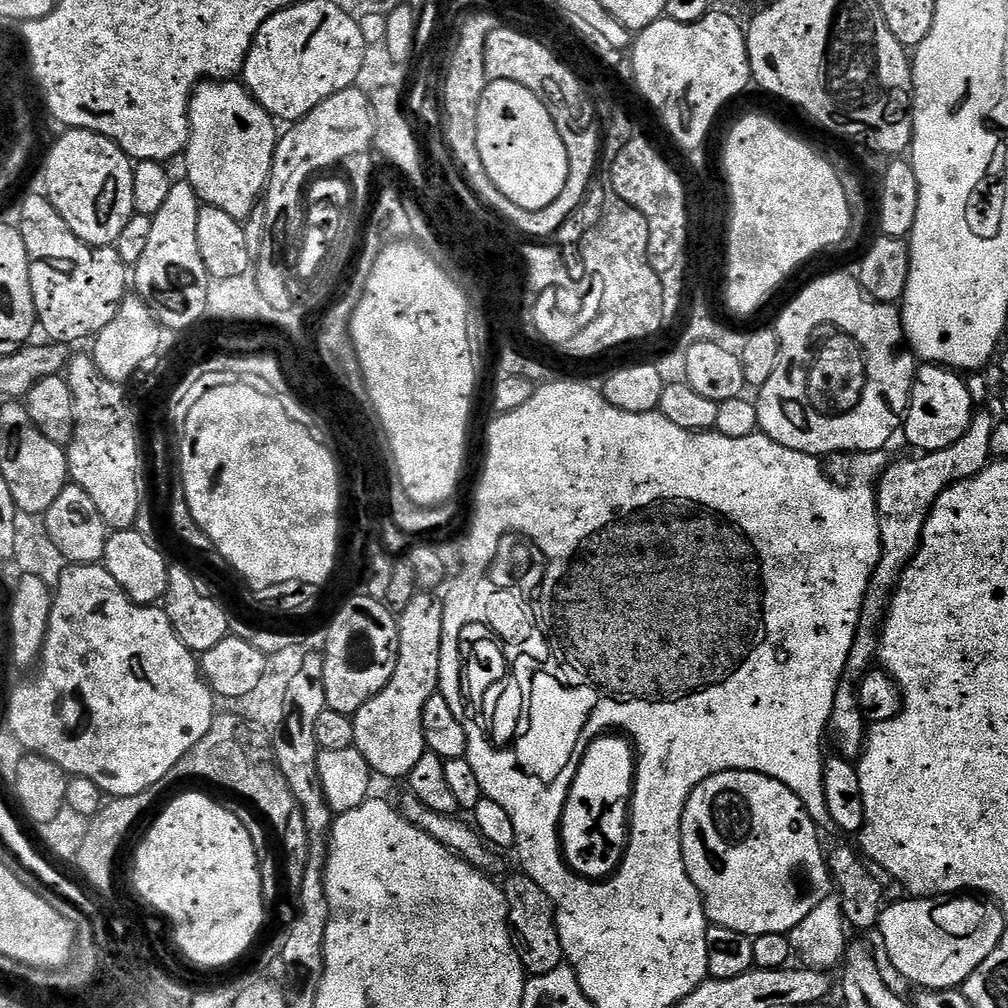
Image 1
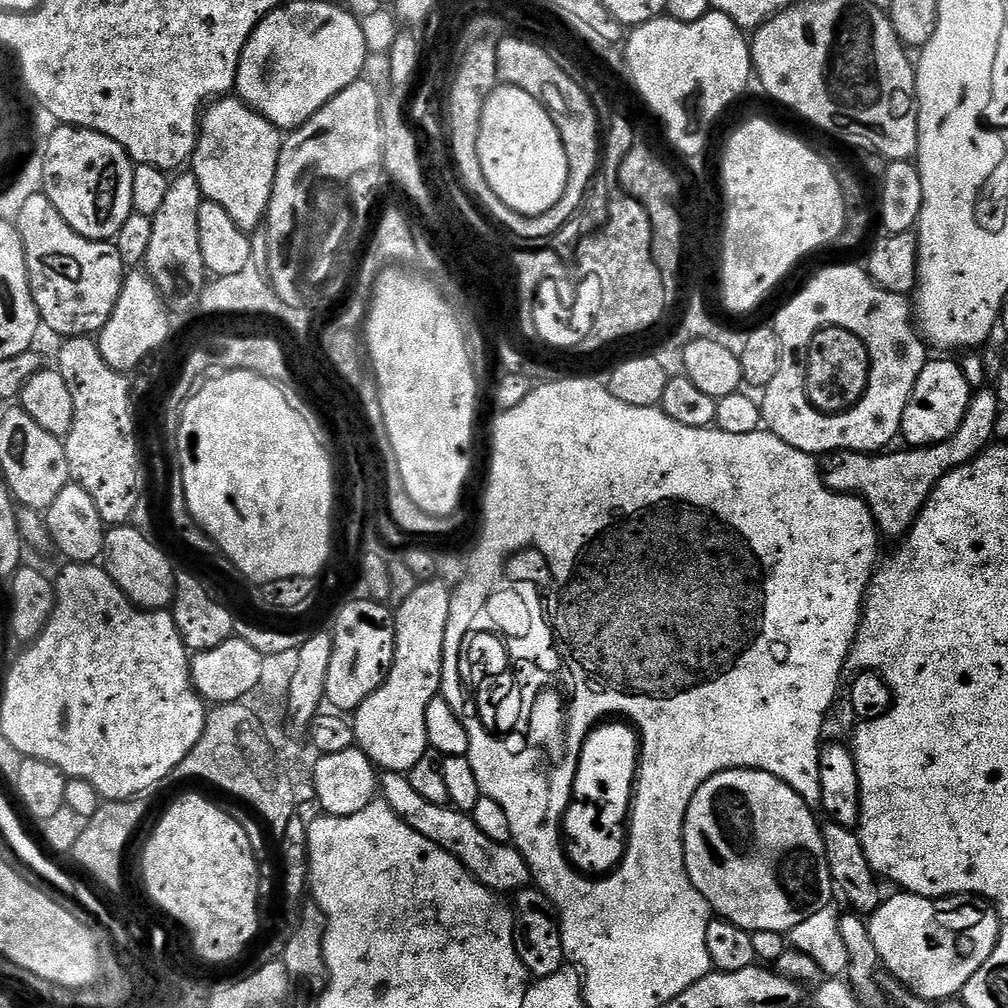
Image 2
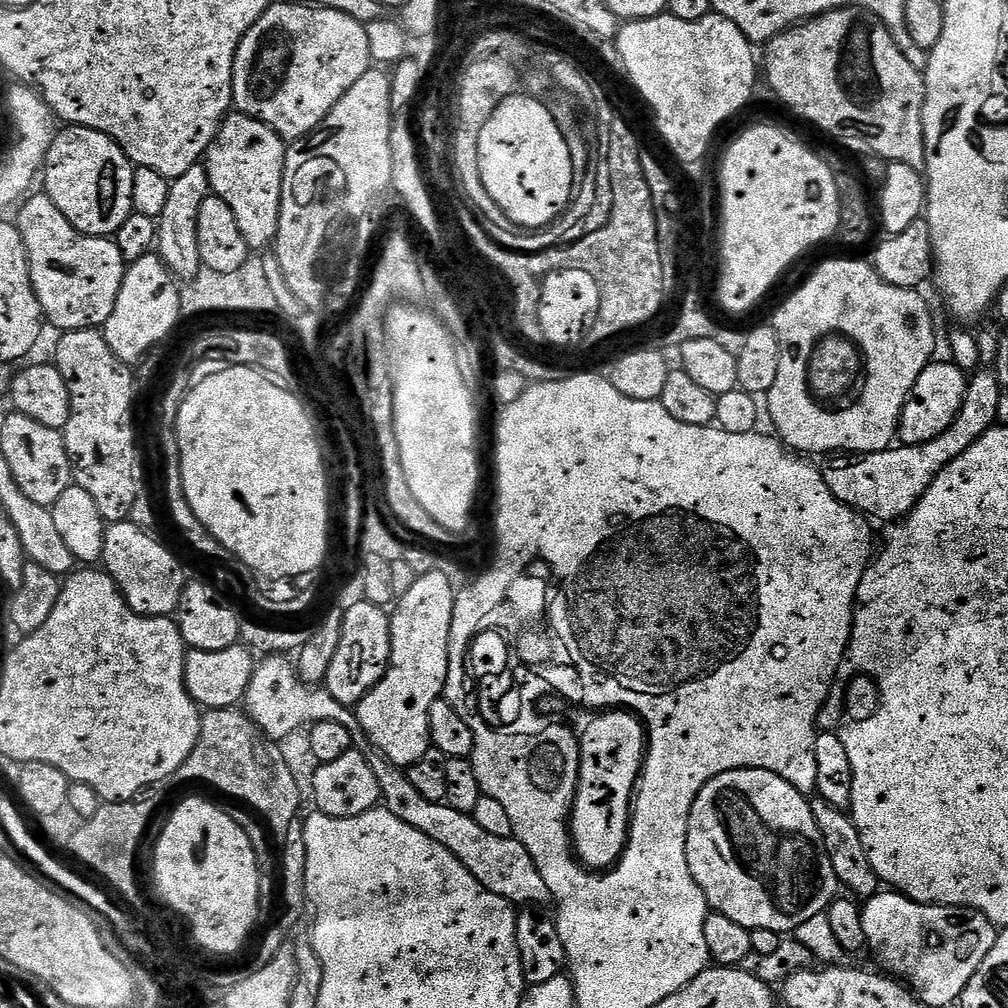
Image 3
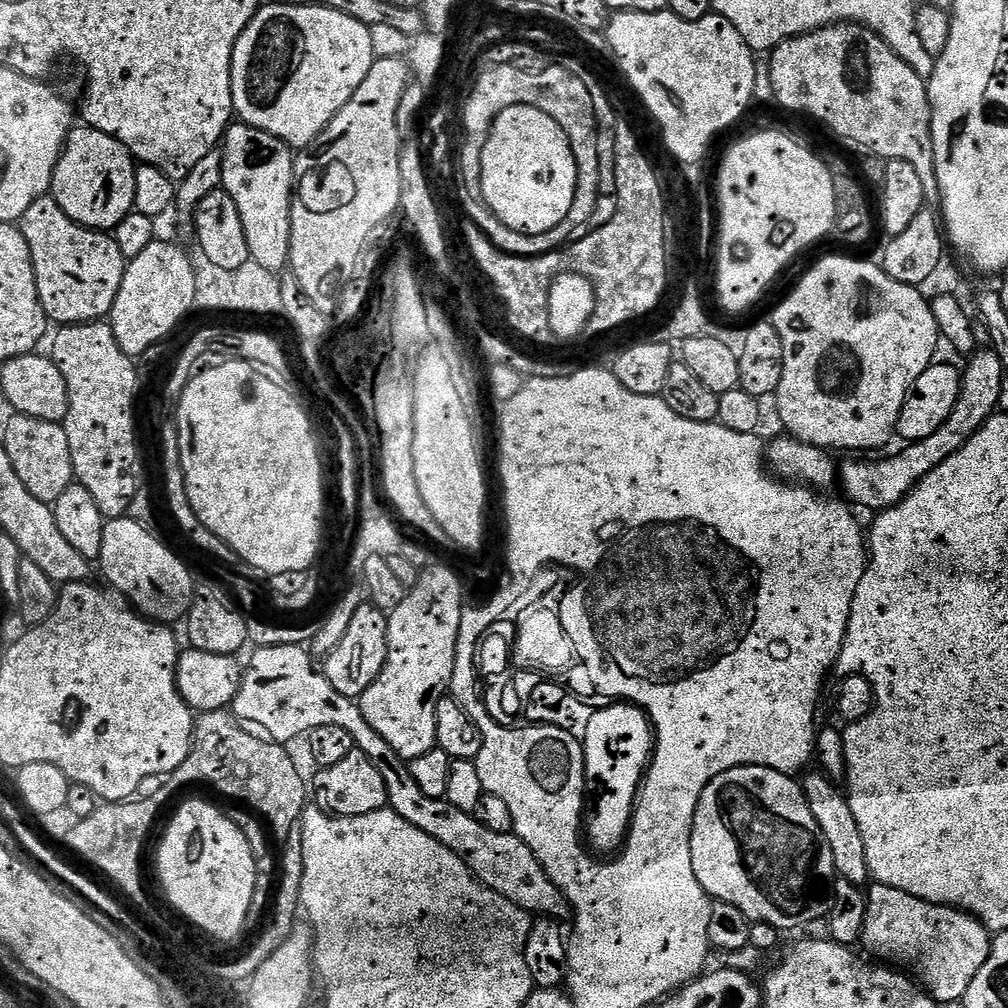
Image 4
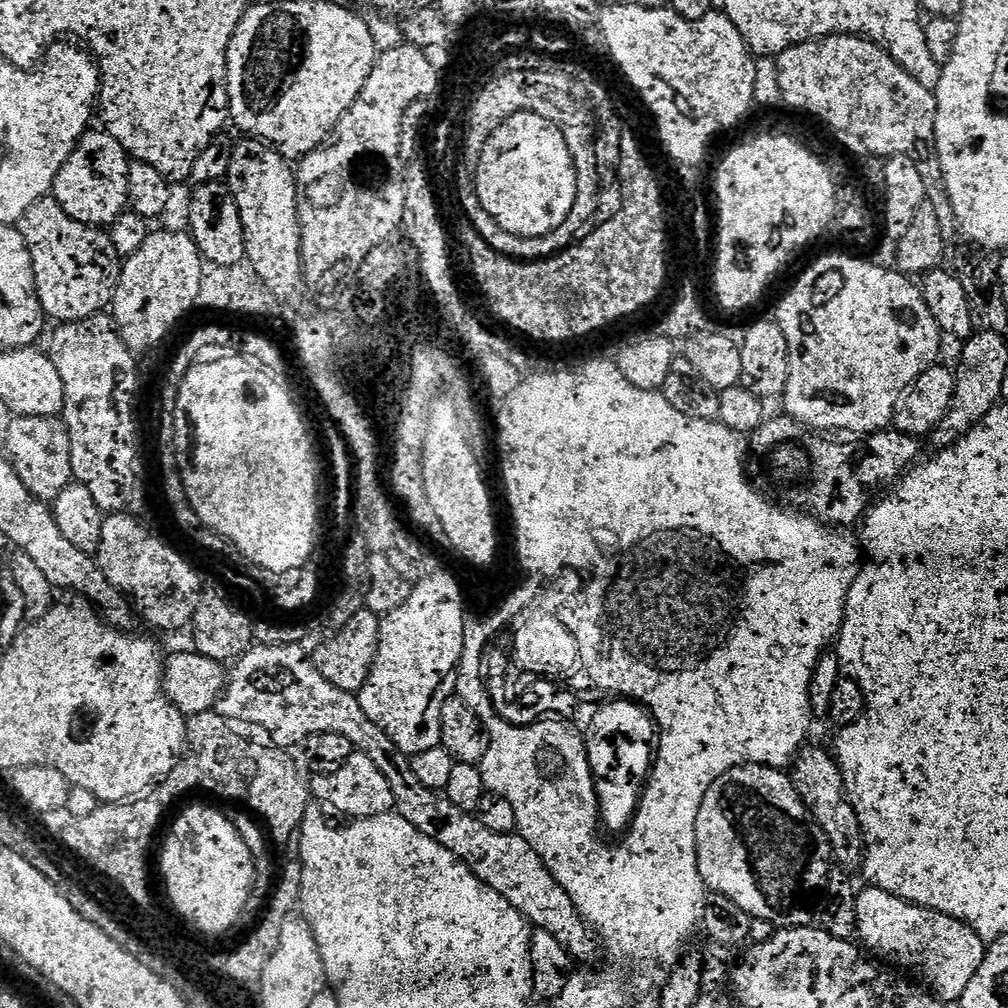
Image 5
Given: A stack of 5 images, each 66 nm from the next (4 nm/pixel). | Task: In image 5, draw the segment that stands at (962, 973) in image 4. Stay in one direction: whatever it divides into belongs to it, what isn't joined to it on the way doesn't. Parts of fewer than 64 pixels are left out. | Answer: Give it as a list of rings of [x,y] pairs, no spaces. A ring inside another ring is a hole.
[[[868,886],[865,889],[856,898],[859,943],[873,957],[881,956],[904,968],[917,968],[932,983],[931,991],[941,1000],[959,1001],[966,986],[970,986],[970,978],[974,978],[974,974],[978,974],[978,966],[982,966],[986,951],[984,939],[958,918],[911,904],[881,888]]]

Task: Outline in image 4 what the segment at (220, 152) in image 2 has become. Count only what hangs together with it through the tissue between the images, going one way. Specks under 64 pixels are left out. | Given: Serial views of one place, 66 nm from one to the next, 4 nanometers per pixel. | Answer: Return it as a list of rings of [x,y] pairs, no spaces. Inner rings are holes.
[[[236,122],[224,133],[222,141],[222,178],[225,192],[234,198],[238,214],[242,214],[242,230],[246,230],[246,246],[250,246],[252,260],[268,272],[283,273],[288,268],[290,248],[290,210],[294,195],[294,152],[278,138],[243,122]]]

